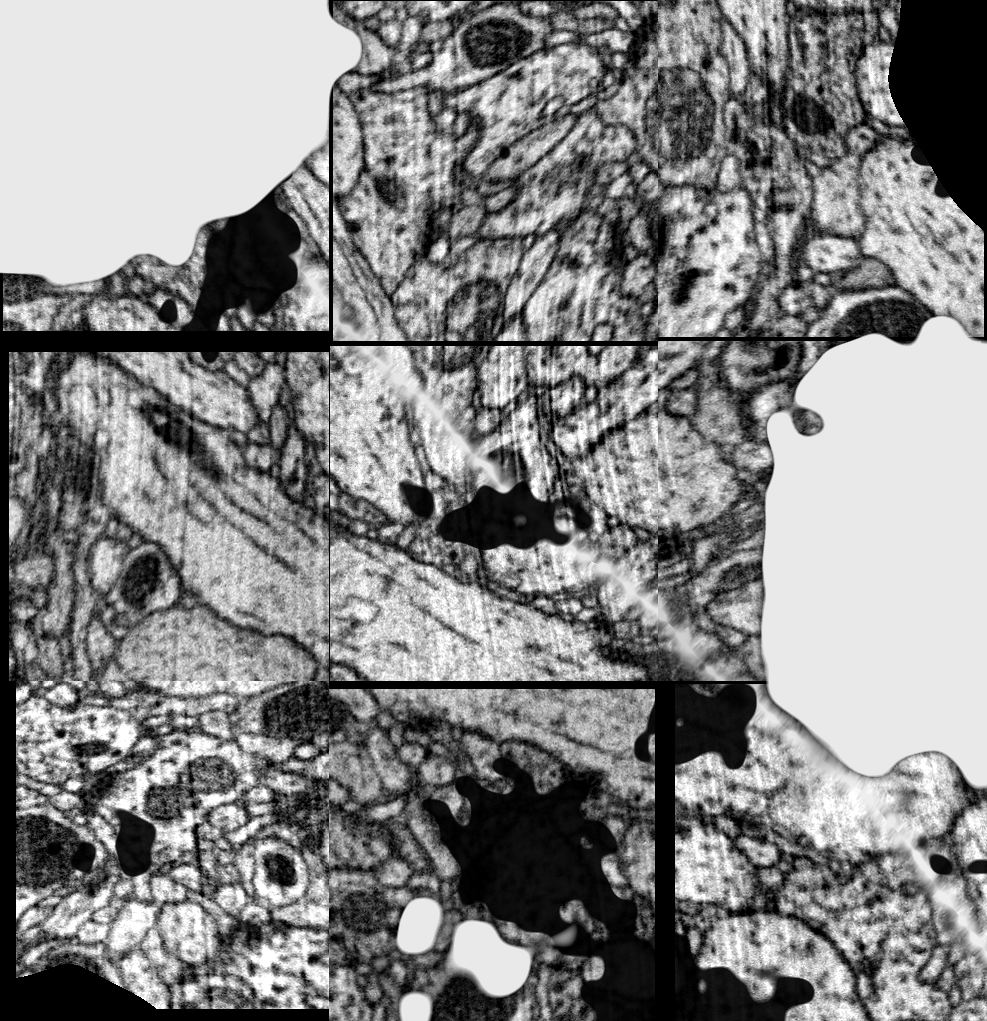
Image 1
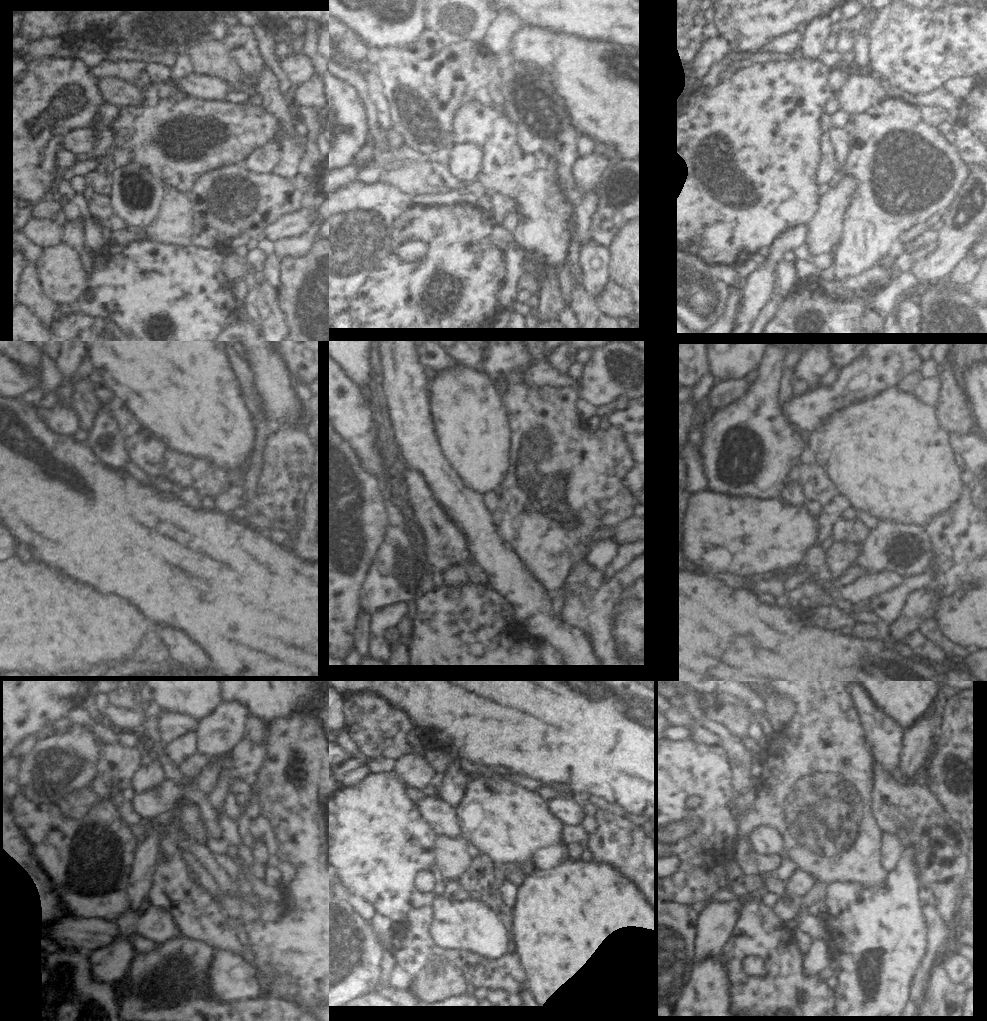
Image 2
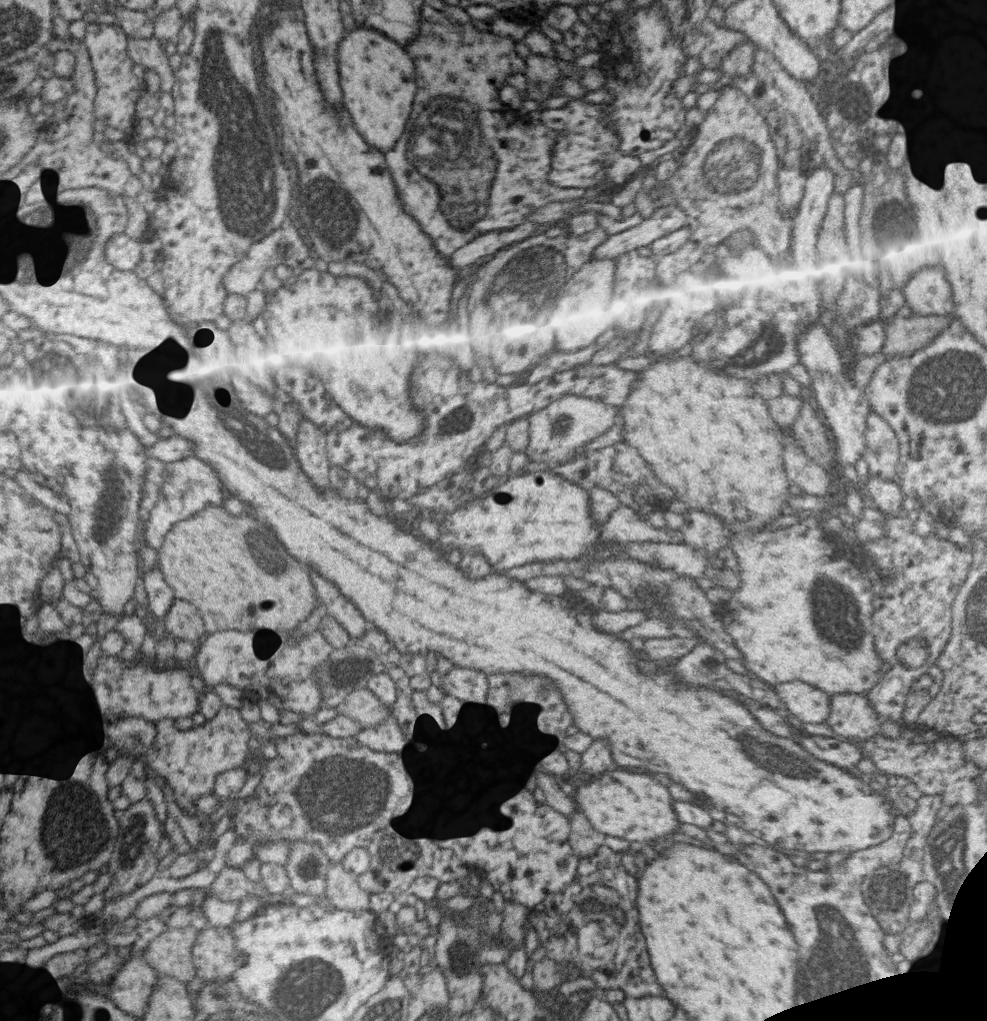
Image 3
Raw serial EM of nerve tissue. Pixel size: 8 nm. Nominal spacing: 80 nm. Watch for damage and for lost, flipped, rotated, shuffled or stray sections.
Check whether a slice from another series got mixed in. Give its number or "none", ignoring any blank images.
none

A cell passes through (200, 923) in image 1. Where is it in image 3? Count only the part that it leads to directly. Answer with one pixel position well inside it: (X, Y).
(217, 959)

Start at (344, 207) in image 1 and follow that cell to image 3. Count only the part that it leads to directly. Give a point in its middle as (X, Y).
(471, 168)

